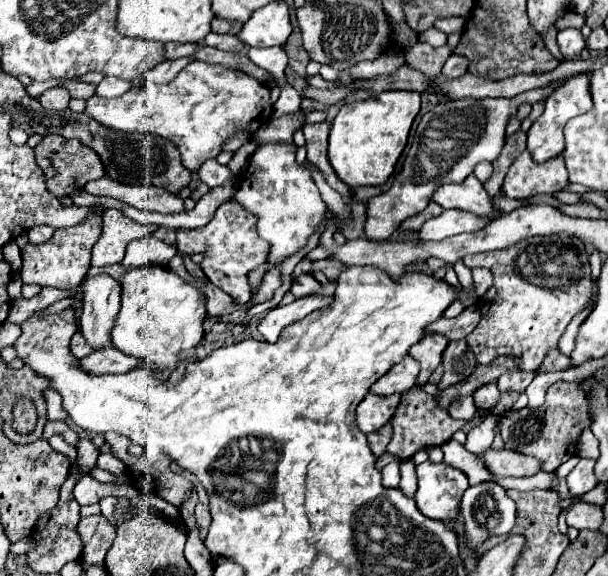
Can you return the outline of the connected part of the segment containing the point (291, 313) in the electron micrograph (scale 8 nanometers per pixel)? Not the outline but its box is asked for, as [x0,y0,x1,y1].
[257,295,333,343]

